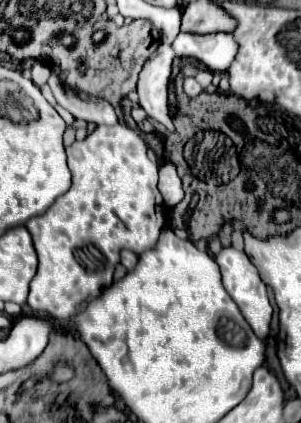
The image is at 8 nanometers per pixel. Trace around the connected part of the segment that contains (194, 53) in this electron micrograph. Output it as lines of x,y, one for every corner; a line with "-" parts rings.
180,33
172,45
178,57
192,57
210,71
226,71
228,63
234,61
234,55
238,53
238,45
230,33

